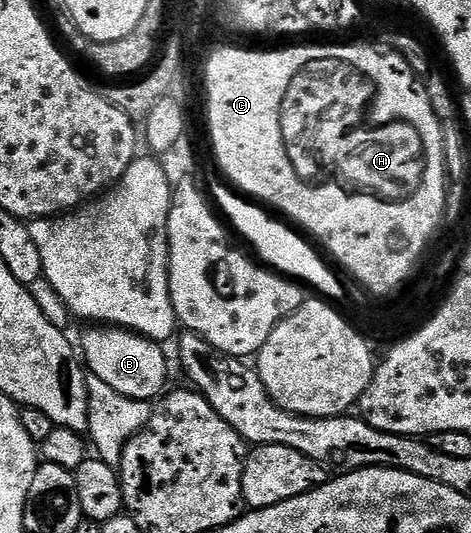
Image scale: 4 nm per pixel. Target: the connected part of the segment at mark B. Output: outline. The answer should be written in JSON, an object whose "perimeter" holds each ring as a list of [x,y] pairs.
{"perimeter":[[[92,326],[80,344],[80,354],[91,374],[103,379],[112,390],[133,400],[157,399],[167,387],[168,360],[163,345],[146,336],[113,326]]]}

